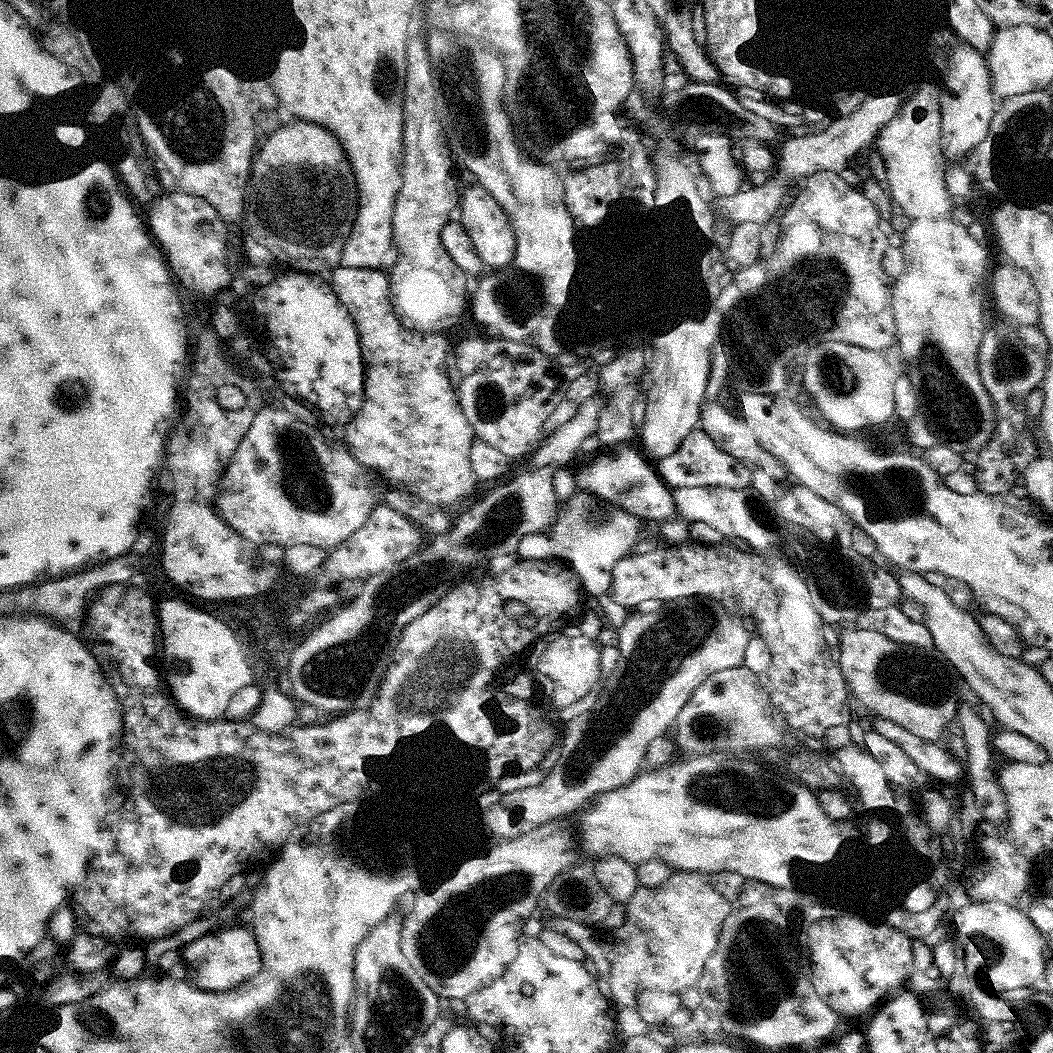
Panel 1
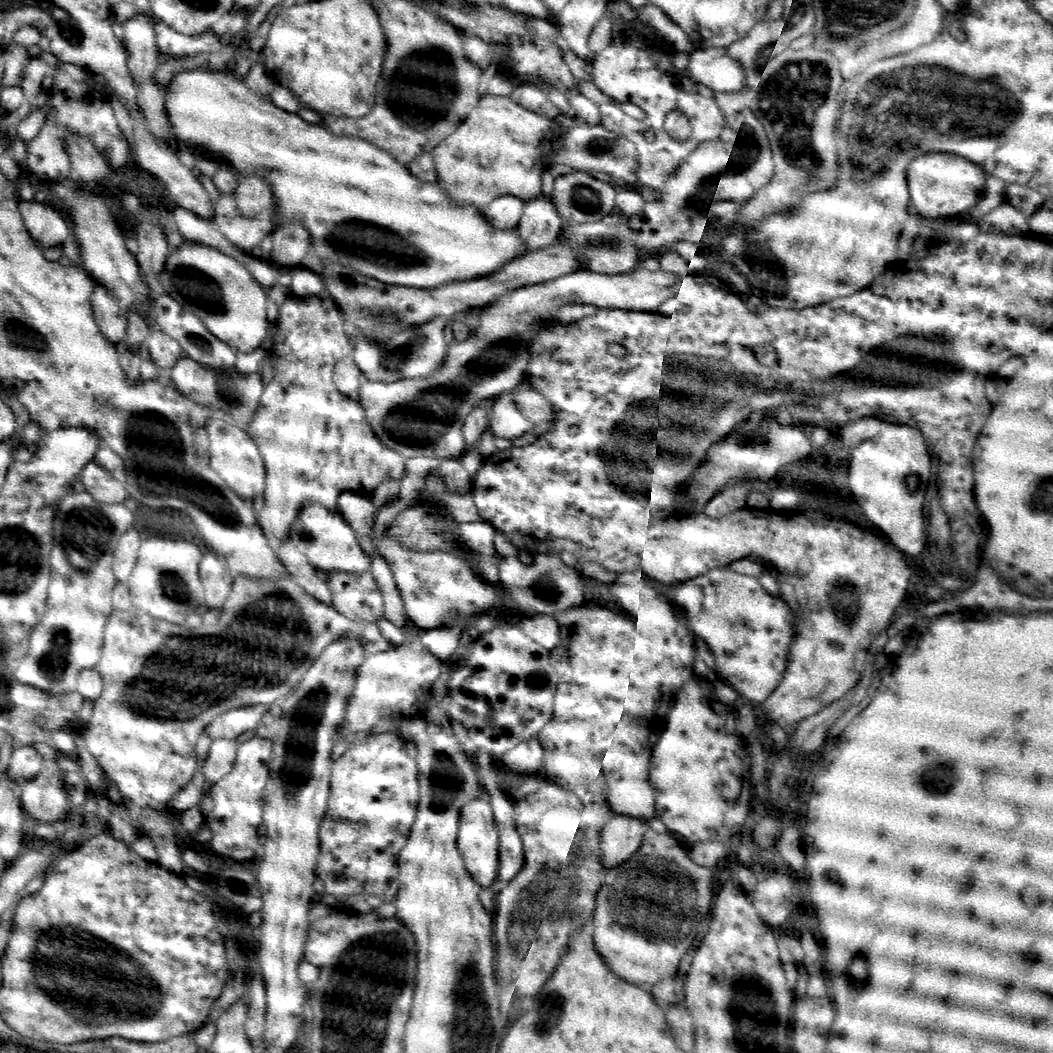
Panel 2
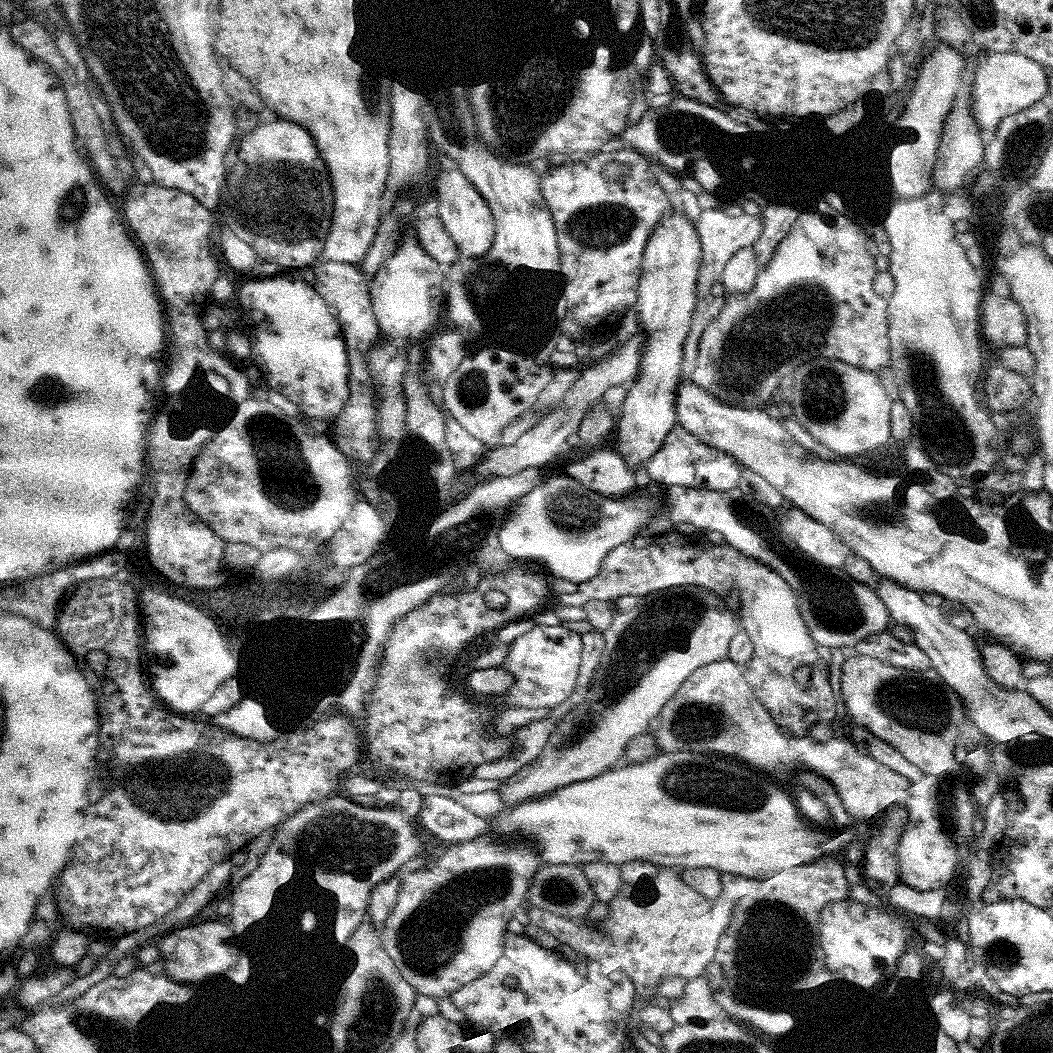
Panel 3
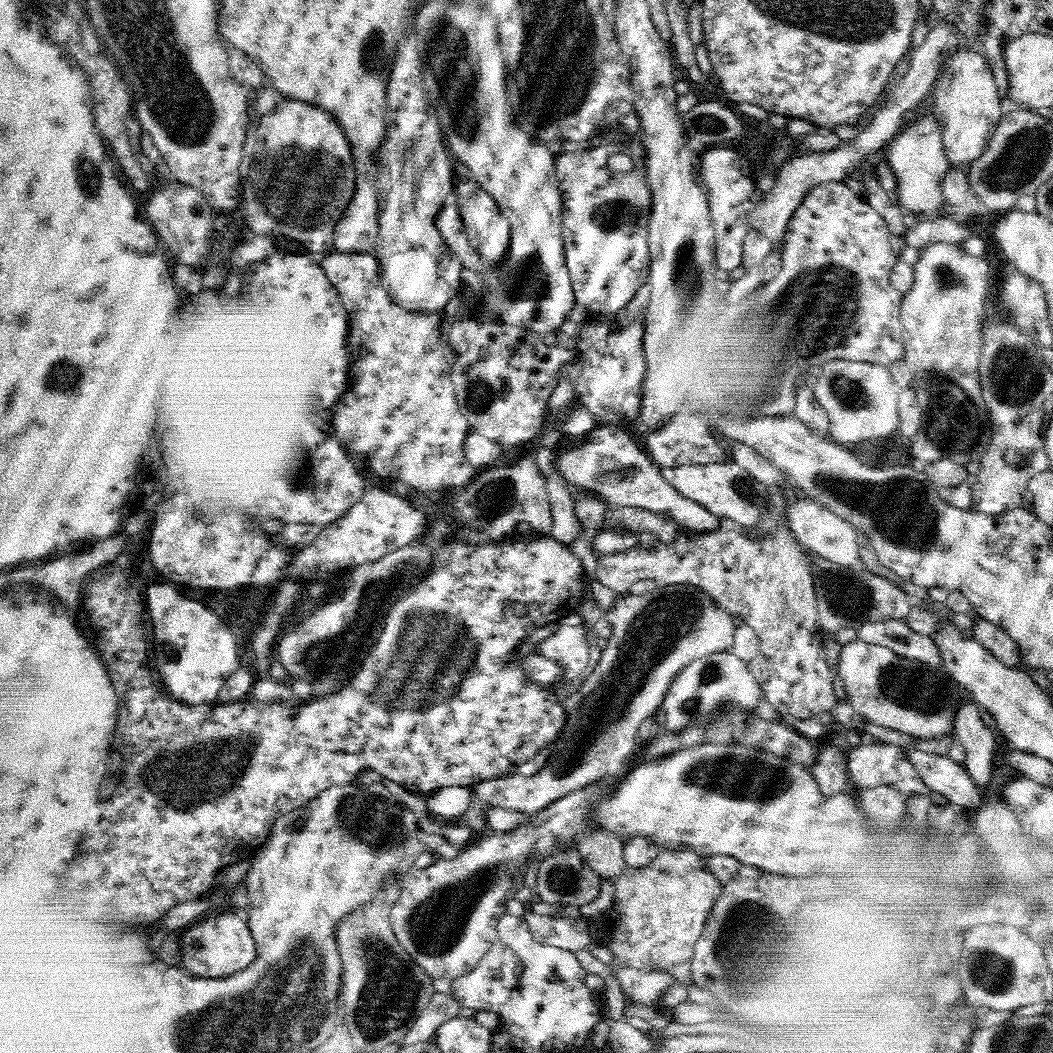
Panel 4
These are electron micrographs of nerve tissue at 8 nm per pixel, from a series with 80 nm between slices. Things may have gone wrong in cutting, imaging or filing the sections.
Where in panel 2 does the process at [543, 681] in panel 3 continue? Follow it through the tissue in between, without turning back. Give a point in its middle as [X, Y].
[506, 421]

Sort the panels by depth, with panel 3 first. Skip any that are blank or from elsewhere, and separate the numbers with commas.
3, 1, 4, 2

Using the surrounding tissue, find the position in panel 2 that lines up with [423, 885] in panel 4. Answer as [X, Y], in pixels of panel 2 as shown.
[730, 189]

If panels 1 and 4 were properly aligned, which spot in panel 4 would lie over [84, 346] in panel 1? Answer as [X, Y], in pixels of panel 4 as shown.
[77, 331]

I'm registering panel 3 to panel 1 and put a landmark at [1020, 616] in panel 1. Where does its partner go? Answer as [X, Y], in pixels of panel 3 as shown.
[1012, 639]

